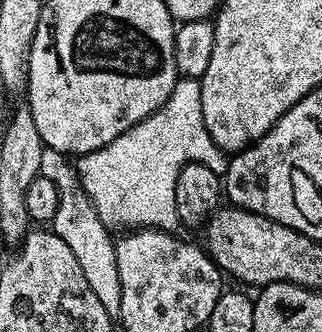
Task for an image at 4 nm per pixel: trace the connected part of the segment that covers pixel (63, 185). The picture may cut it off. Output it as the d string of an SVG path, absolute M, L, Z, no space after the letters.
M181 76L176 82L174 91L146 119L134 123L118 139L106 143L106 147L95 149L89 153L79 154L75 158L76 169L65 154L45 148L42 151L40 176L50 179L58 189L58 211L54 211L54 219L50 229L70 247L71 254L78 259L91 290L98 295L99 302L104 303L106 311L112 315L119 314L122 303L122 283L118 283L118 259L113 234L108 234L104 225L121 225L121 230L163 229L172 231L177 228L176 188L178 175L182 167L192 161L202 163L202 167L210 167L210 171L218 174L228 172L229 154L210 139L210 131L206 131L206 119L202 119L202 91L199 80Z

